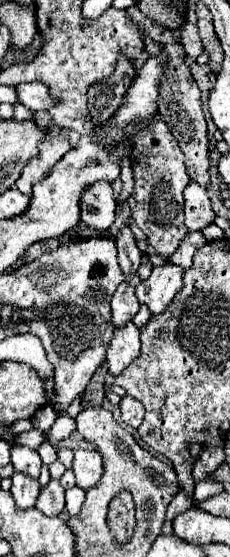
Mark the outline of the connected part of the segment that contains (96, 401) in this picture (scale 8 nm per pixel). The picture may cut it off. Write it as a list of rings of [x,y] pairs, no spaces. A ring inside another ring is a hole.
[[[101,363],[101,367],[95,371],[95,375],[91,377],[85,393],[83,393],[83,409],[89,407],[101,407],[103,397],[105,397],[105,375],[107,375],[107,363]]]

